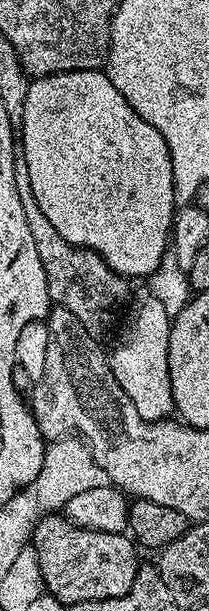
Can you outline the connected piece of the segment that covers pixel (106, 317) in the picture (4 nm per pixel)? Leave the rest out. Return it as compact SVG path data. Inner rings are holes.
M20 161L16 165L16 188L22 201L22 209L26 213L26 225L30 225L30 237L34 237L34 245L38 245L38 257L42 257L42 269L46 269L46 285L48 298L53 304L65 307L92 336L100 337L103 331L112 327L112 322L129 306L129 280L120 275L97 253L85 247L75 247L46 221L42 209L38 209L38 201L34 201L34 193L30 189L30 177L26 165Z

